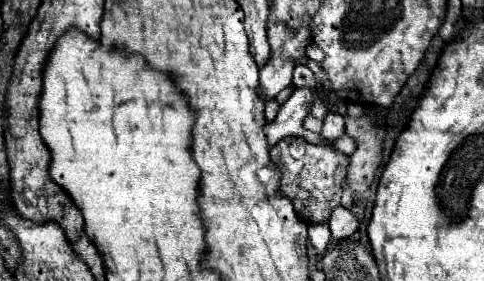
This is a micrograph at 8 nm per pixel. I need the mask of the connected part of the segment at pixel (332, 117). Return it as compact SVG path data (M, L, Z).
M328 112L328 116L324 118L324 130L322 130L322 138L326 140L336 140L344 134L344 118L340 114L332 114Z

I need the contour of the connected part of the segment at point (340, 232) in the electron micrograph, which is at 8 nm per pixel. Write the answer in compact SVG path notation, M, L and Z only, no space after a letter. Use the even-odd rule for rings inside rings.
M342 206L334 208L328 224L330 224L330 232L332 232L334 240L344 240L344 238L352 236L360 226L358 220L354 218L354 214Z

